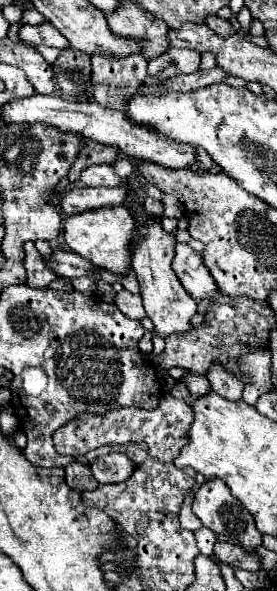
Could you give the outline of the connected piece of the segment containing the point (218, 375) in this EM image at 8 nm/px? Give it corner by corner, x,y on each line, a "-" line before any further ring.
211,366
211,370
207,370
207,378
211,382
213,392
217,392
233,402
241,398
241,382
233,374
227,374
227,370
223,370
223,366

